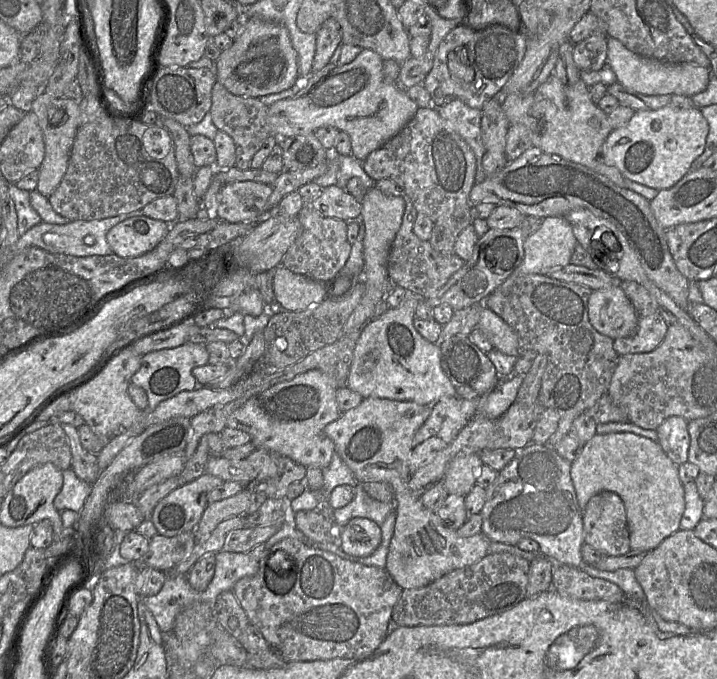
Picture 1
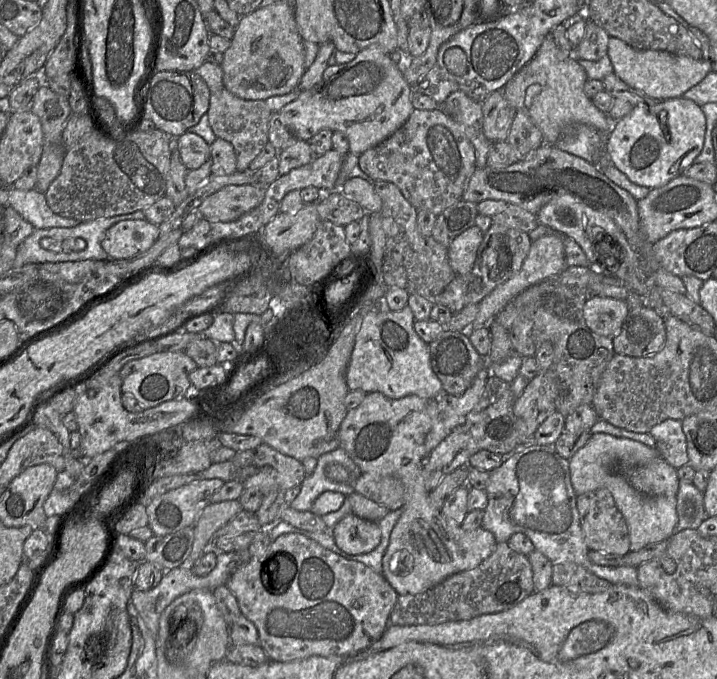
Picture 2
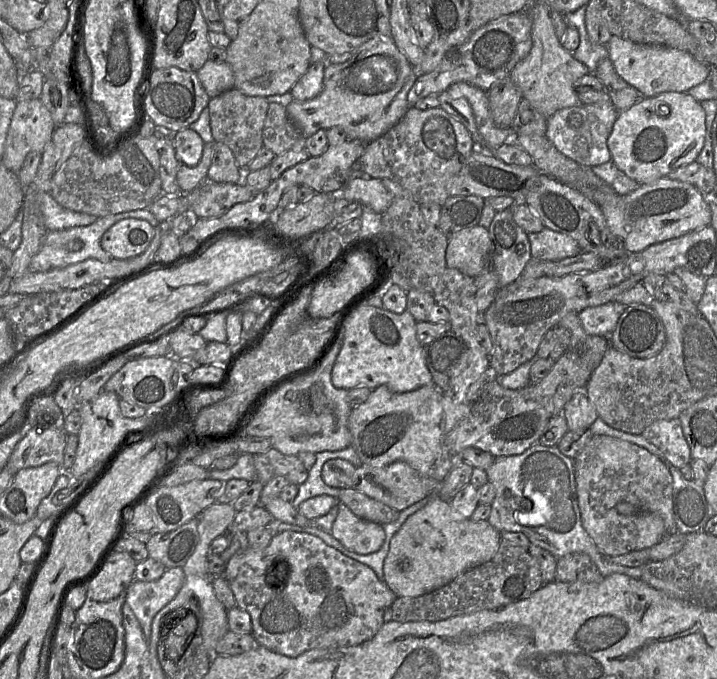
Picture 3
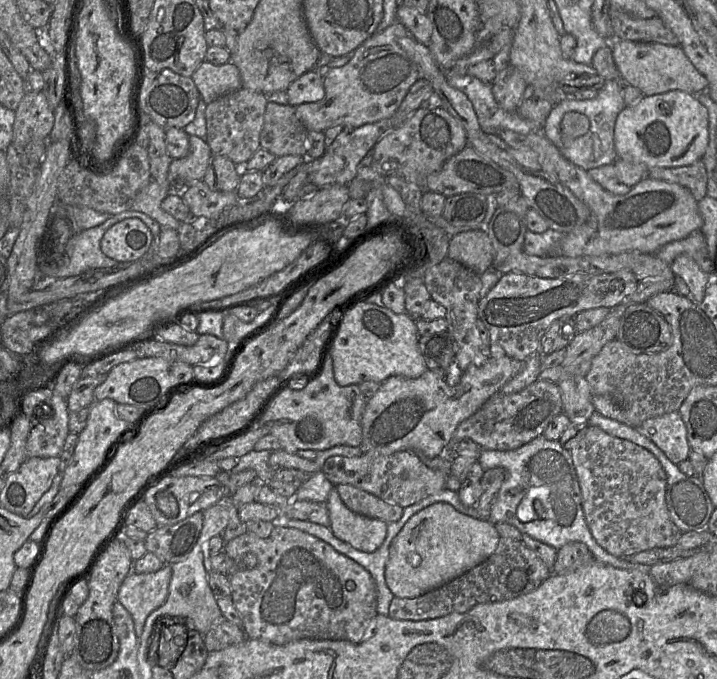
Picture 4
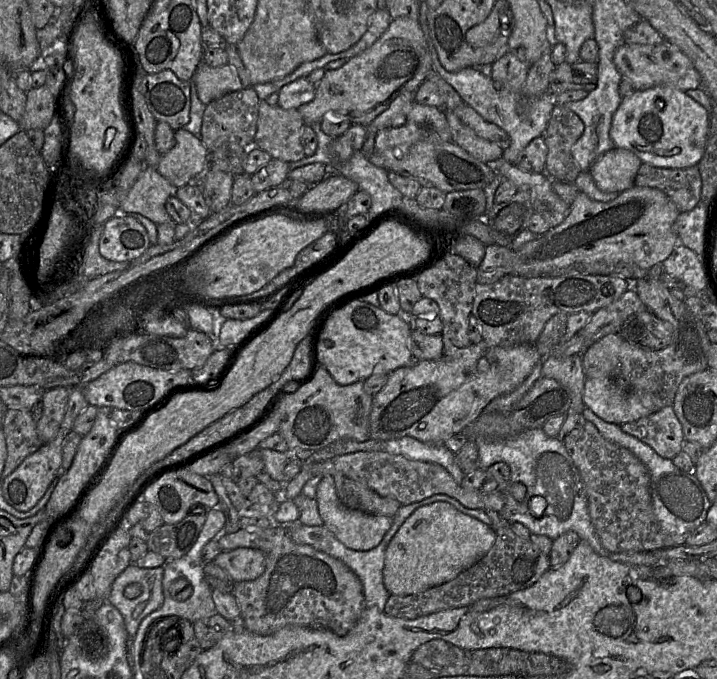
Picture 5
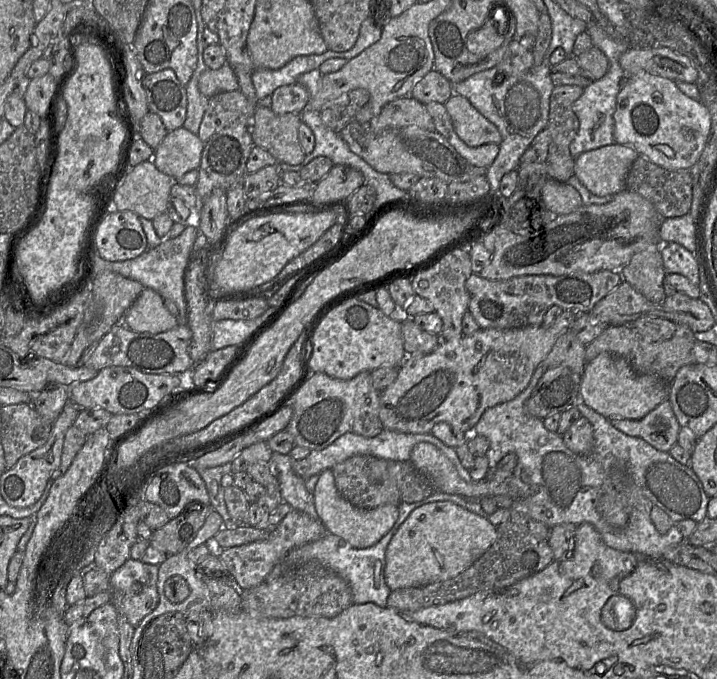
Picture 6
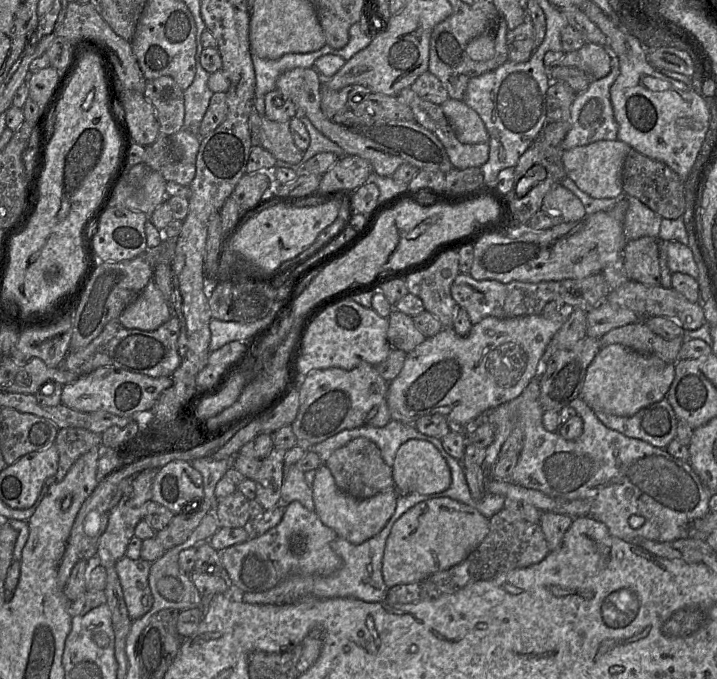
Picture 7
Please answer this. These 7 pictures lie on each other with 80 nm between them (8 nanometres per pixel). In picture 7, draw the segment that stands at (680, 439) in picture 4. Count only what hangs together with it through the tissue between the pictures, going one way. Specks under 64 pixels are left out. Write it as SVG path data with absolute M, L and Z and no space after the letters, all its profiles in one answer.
M667 398L642 408L632 416L617 416L602 411L594 413L606 427L659 448L666 448L676 437L678 420Z

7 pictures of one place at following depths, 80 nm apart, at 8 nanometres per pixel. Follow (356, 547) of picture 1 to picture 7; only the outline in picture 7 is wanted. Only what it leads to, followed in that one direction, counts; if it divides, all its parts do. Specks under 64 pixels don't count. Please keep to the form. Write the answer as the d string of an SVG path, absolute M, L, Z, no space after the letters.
M323 464L316 470L312 492L315 512L322 523L352 544L367 541L385 527L395 512L398 496L396 489L391 489L366 499L354 498L337 487L331 471Z

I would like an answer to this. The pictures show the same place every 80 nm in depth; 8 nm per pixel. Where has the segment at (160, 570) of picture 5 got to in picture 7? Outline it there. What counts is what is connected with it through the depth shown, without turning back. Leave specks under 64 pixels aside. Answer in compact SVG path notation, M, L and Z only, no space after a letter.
M127 556L119 559L115 565L124 601L133 621L144 616L153 606L154 599L148 582L151 565L142 558L133 560Z

